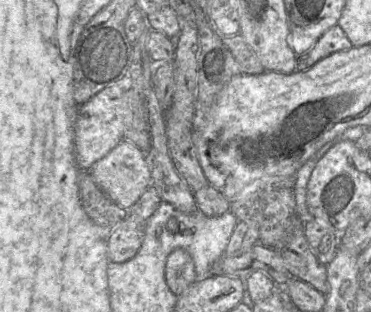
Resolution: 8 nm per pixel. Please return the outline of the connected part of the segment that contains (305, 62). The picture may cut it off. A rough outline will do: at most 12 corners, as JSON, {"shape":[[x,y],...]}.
{"shape":[[339,25],[329,28],[304,54],[296,71],[352,47]]}

